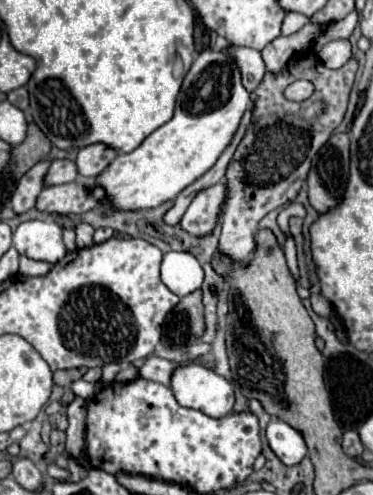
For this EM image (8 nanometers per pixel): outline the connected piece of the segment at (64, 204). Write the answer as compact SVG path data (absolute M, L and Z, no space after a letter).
M72 181L64 185L48 185L36 199L36 209L44 213L60 213L60 215L80 215L86 213L104 199L104 189L94 187L86 189L84 181Z

